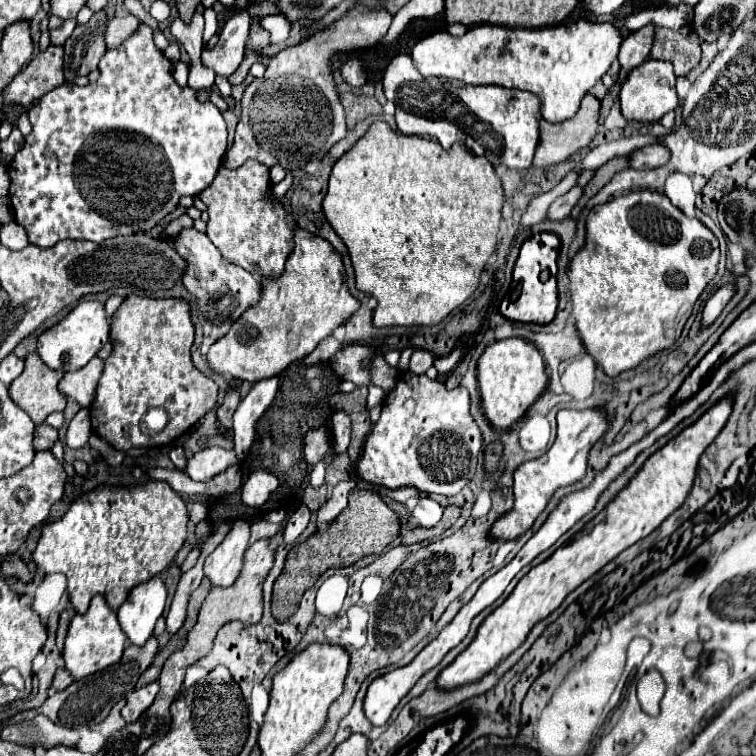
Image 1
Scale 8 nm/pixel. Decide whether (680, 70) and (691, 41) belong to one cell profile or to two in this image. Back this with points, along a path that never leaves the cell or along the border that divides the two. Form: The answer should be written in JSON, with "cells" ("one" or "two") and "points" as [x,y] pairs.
{"cells":"one","points":[[684,56]]}

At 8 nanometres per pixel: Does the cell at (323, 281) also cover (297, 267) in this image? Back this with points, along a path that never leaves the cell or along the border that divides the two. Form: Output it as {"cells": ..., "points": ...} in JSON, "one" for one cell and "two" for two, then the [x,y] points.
{"cells":"one","points":[[310,276]]}

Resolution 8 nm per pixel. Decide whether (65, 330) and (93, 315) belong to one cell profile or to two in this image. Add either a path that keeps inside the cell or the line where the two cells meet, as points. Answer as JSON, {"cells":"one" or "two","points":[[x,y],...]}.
{"cells":"one","points":[[84,334]]}

